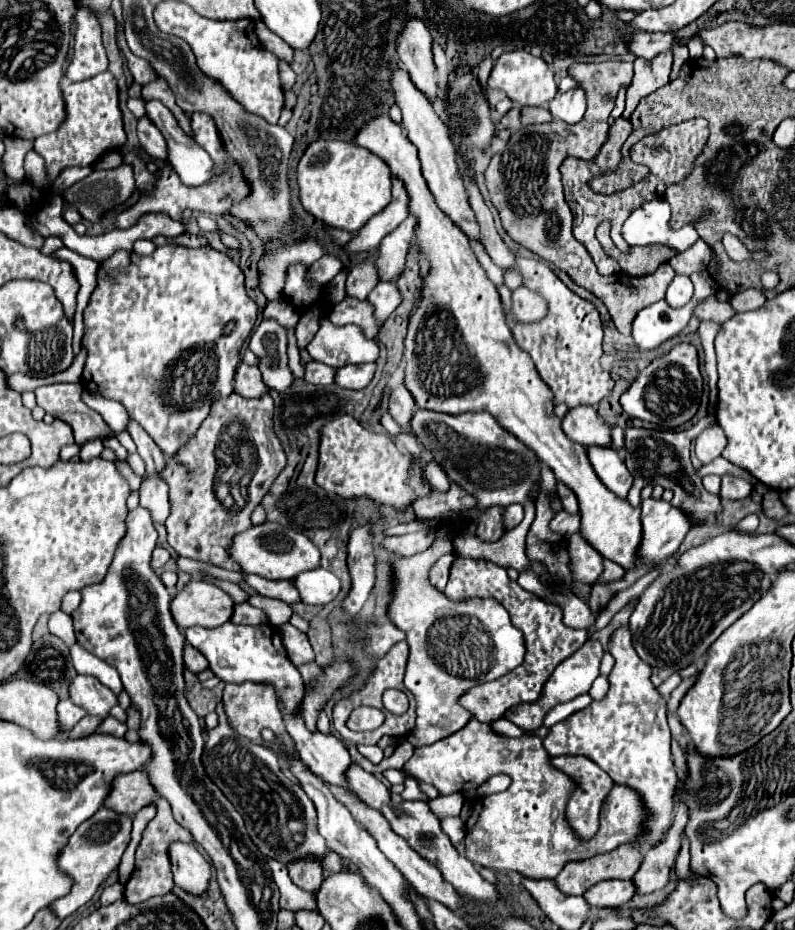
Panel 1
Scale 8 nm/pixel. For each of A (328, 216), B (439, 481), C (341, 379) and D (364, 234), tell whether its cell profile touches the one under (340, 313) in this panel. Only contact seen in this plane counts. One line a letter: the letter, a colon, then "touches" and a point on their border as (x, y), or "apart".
A: apart
B: apart
C: apart
D: apart

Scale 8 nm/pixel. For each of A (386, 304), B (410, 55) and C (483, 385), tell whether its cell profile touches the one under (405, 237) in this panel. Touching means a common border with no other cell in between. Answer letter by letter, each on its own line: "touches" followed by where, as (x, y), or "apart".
A: touches (386, 281)
B: apart
C: touches (414, 227)

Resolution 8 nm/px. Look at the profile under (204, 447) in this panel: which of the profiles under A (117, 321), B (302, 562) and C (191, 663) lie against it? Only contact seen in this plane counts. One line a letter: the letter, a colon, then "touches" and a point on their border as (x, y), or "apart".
A: touches (199, 426)
B: touches (229, 544)
C: apart

